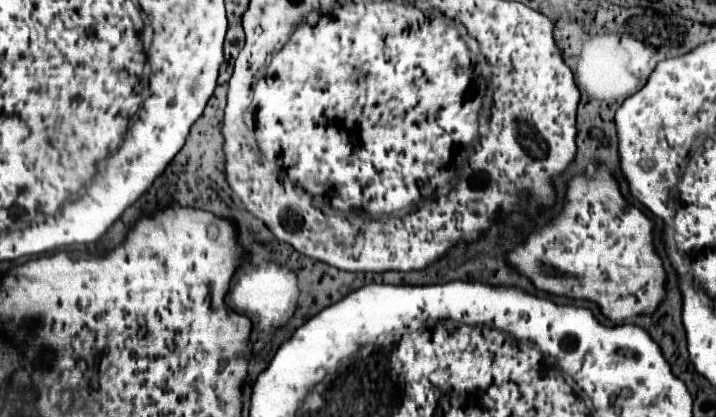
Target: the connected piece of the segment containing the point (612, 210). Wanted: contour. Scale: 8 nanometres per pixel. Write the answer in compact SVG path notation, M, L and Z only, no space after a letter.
M597 166L593 176L581 174L569 182L565 212L559 214L549 226L537 228L519 248L507 254L507 260L521 274L529 276L537 288L557 296L597 302L611 322L619 322L629 320L635 314L655 310L657 304L663 300L665 270L661 258L653 250L651 232L653 222L639 208L627 204L619 192L617 182L609 176L607 168Z

